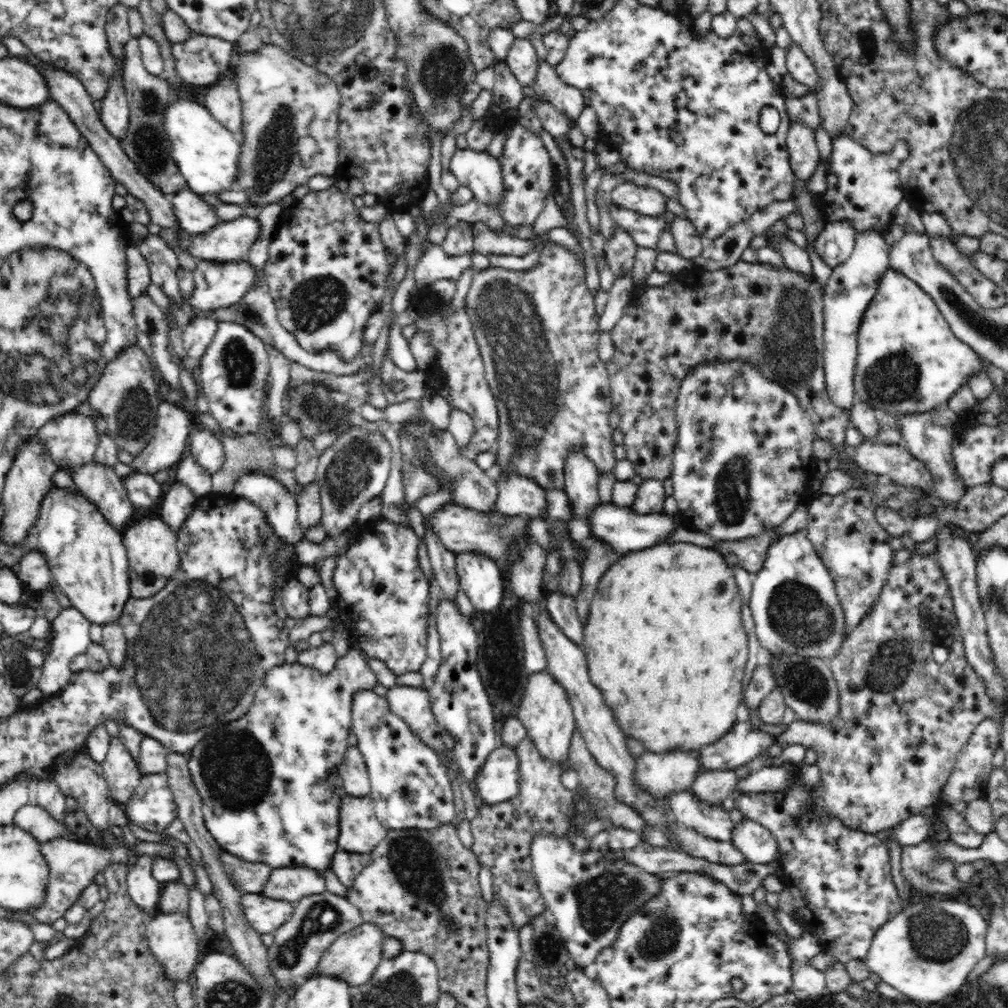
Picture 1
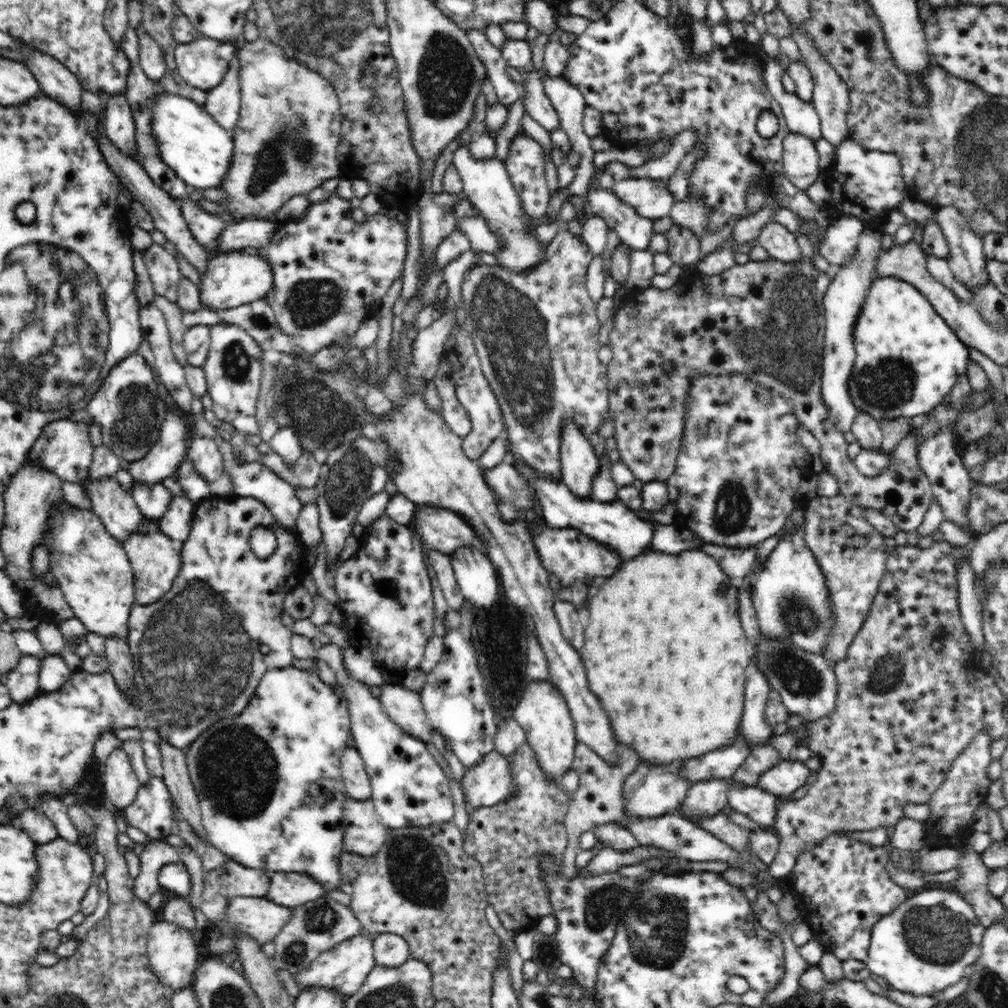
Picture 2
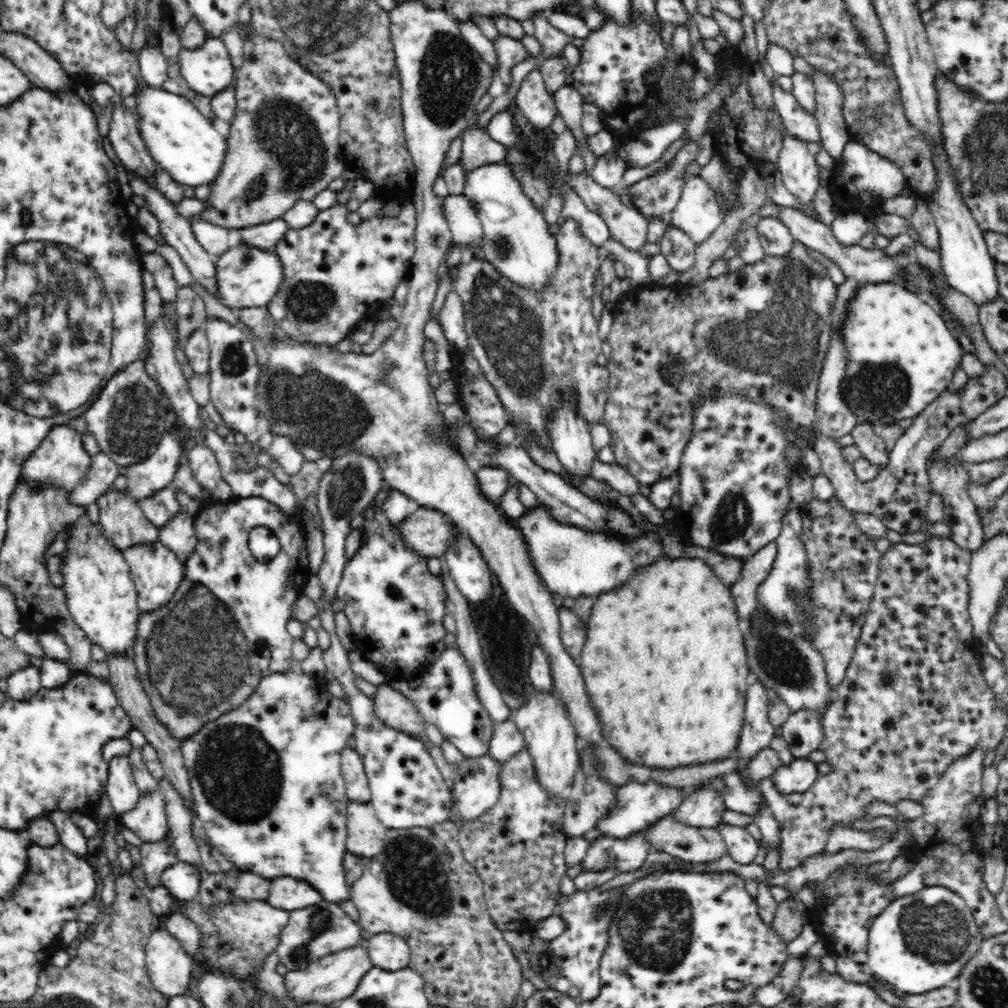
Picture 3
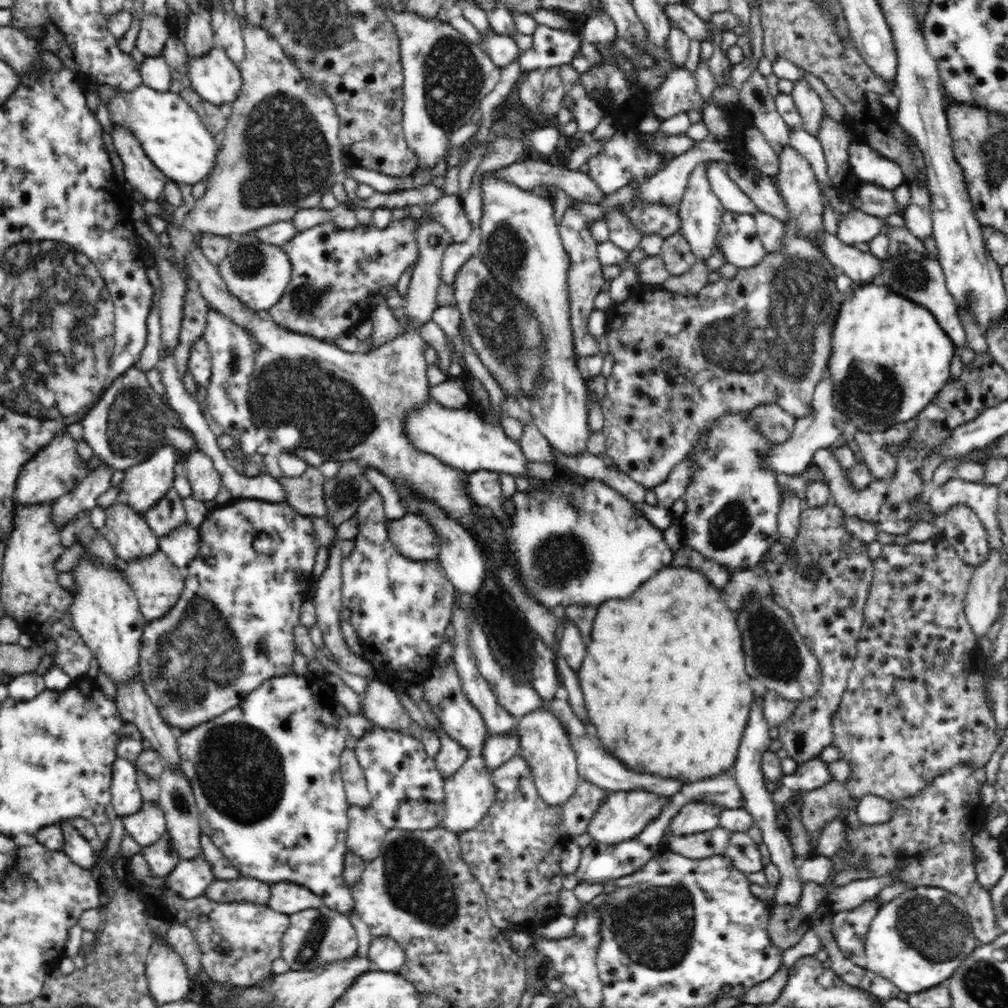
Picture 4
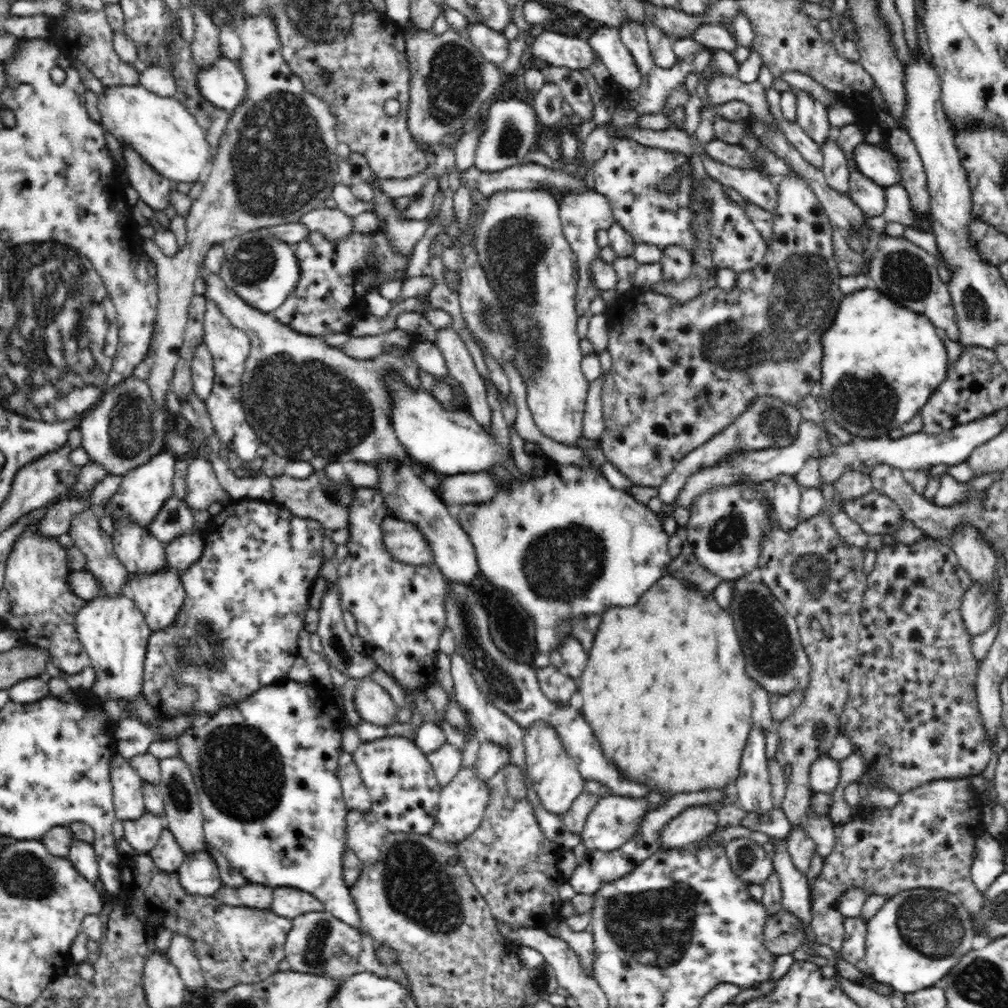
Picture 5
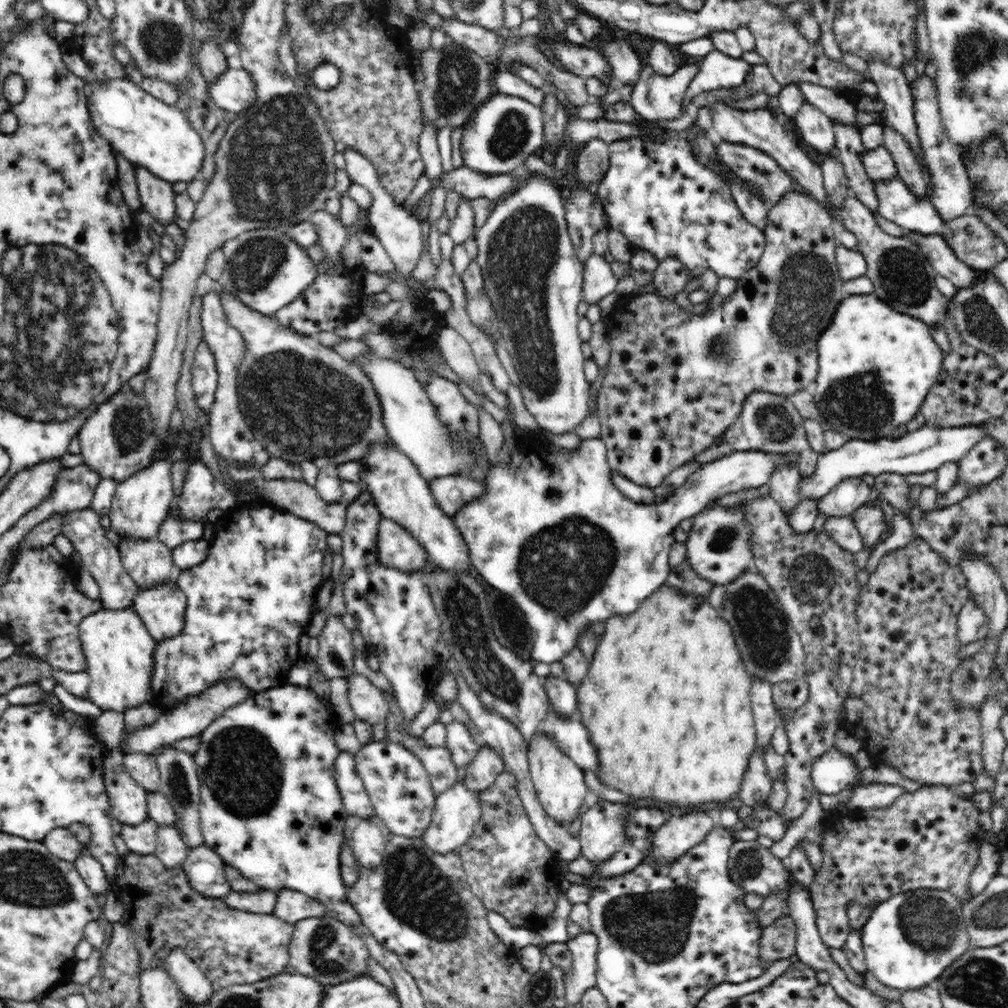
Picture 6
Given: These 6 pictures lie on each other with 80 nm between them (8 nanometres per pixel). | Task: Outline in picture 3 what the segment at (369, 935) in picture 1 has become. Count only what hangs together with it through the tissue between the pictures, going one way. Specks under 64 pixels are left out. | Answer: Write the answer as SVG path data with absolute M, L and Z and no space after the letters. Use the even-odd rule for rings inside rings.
M359 943L352 948L311 961L304 969L289 970L283 976L284 986L288 991L288 996L295 1001L297 1006L309 1003L334 1006L338 1001L348 998L357 989L357 984L372 967L366 945Z

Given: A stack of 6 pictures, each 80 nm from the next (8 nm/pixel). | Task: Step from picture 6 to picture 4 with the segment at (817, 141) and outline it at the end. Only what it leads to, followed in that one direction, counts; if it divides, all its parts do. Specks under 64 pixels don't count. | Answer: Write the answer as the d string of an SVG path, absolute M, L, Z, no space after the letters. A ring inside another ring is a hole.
M804 78L793 83L791 95L795 100L801 120L803 120L801 122L803 129L816 137L818 128L820 128L820 122L822 122L822 114L825 112L822 99L818 97L816 91L810 87L810 83L805 81Z

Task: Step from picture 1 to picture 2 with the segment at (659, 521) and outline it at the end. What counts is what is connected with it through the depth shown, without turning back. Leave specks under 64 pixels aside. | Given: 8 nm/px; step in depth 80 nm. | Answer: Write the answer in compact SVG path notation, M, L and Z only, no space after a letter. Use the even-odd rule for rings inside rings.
M510 460L518 474L527 482L537 494L537 500L542 507L542 518L549 528L571 527L580 530L584 535L606 545L606 547L616 551L618 557L623 561L632 560L635 556L644 552L650 546L652 536L654 536L654 520L646 521L636 515L636 510L628 508L622 501L606 503L595 501L594 499L582 499L568 489L568 485L547 477L538 477L534 467L530 467L526 462L516 462Z

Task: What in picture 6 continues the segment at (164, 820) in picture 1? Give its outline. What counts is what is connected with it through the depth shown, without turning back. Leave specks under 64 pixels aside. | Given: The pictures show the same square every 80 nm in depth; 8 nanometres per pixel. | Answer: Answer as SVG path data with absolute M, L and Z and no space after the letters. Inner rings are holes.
M151 818L138 826L122 825L120 835L130 853L154 855L157 848L157 830L160 825Z

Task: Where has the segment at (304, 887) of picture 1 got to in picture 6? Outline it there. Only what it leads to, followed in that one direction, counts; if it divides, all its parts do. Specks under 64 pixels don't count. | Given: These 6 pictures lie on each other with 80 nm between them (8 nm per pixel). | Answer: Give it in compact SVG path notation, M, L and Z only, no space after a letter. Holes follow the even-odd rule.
M284 888L277 892L273 914L290 924L295 924L304 918L322 918L326 915L326 909L319 900Z

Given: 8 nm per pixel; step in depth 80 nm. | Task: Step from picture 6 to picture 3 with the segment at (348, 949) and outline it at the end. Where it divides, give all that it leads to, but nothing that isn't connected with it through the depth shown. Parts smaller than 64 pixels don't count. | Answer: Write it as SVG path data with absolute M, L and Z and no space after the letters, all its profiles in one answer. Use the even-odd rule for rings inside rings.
M322 900L314 906L308 906L289 912L289 921L282 929L276 952L280 962L290 971L306 968L311 961L362 943L366 936L359 923L352 920L339 904Z

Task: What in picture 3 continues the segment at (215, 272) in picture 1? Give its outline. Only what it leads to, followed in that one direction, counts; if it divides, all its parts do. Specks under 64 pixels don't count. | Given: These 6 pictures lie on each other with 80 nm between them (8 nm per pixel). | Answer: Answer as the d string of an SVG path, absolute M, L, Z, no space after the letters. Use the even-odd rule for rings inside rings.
M240 243L216 258L215 264L218 291L214 297L231 310L267 307L284 281L283 265L274 250Z

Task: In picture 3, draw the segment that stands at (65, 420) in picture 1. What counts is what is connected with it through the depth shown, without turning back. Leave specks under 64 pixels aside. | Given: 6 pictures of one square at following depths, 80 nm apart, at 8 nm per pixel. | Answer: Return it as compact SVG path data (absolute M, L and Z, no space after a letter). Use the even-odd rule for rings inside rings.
M68 423L58 424L50 429L42 444L39 444L22 465L21 480L25 480L31 488L42 488L53 484L69 493L86 476L90 463L91 456L85 451L82 434L69 427Z

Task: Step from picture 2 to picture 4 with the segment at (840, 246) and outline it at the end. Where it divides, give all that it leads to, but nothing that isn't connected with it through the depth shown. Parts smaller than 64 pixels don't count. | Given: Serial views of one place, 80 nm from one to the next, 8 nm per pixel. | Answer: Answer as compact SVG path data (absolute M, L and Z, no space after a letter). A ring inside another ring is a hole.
M853 208L848 214L838 219L837 237L846 245L869 243L874 236L884 233L882 226L885 218L866 214L863 210Z

